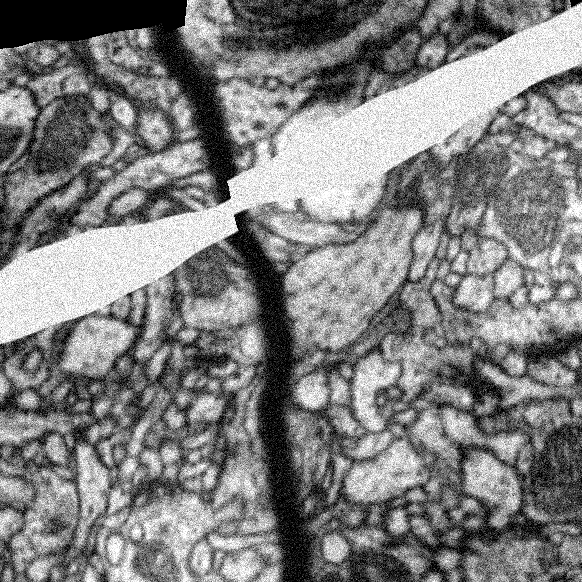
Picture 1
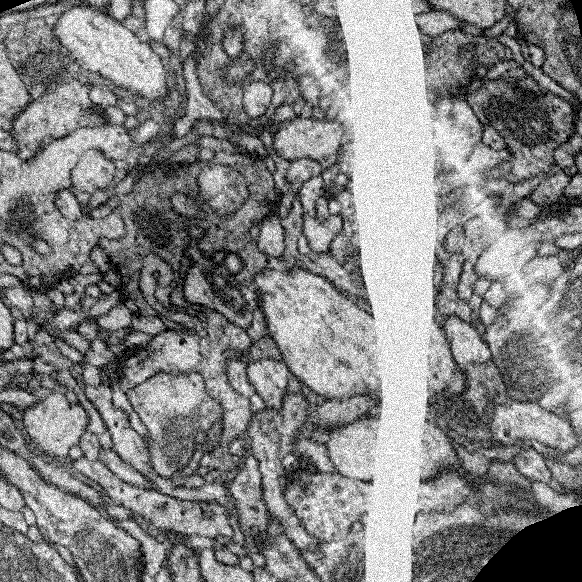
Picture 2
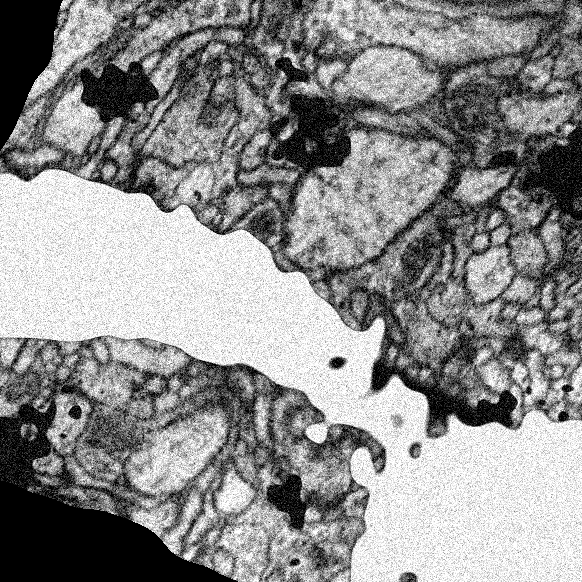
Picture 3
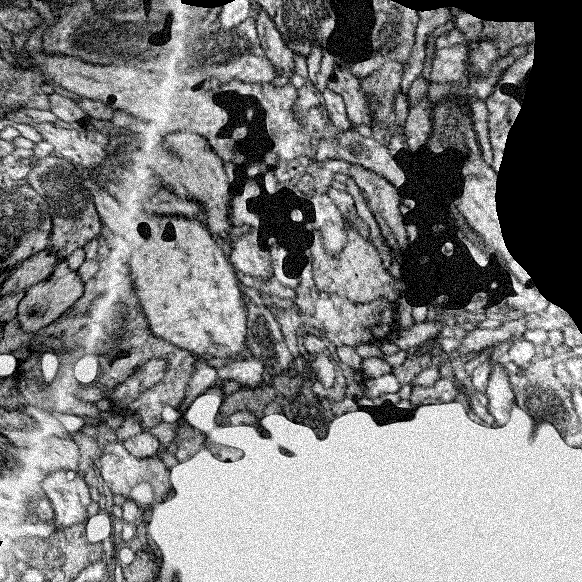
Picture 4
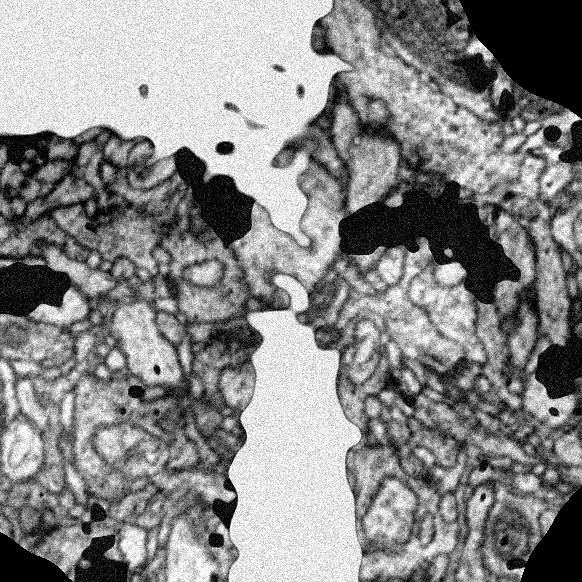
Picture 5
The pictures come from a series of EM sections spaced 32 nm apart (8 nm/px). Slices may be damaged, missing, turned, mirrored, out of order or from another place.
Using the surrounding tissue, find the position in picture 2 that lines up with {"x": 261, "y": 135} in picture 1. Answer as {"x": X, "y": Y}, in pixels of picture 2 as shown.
{"x": 334, "y": 478}

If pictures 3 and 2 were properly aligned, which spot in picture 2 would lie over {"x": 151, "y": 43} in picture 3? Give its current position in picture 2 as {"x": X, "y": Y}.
{"x": 123, "y": 489}

